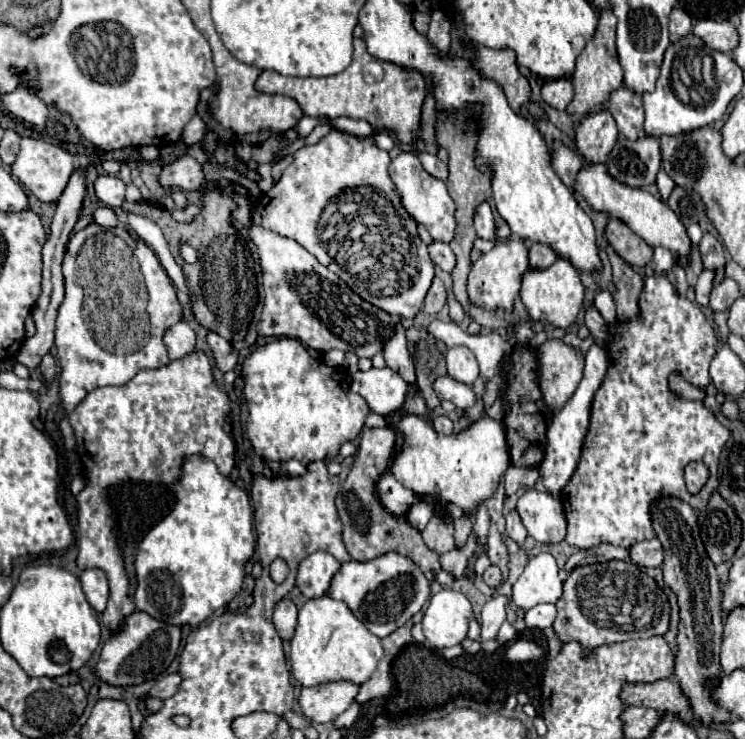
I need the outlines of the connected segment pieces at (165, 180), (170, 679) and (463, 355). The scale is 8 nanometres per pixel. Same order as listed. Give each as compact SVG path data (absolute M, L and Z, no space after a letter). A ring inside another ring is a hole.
M183 155L161 169L159 183L163 189L179 187L183 191L197 191L203 185L203 177L203 165L189 155Z
M171 673L171 675L163 677L163 679L147 693L147 697L155 697L155 699L165 701L165 699L169 699L169 697L177 691L179 683L181 683L181 677L179 677L177 673Z
M451 347L447 351L447 375L465 385L471 385L479 377L475 355L467 347Z

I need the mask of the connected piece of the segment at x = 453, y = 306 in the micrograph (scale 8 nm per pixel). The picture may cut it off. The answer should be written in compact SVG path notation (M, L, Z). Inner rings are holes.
M448 293L447 295L447 305L449 306L450 318L456 323L461 322L465 317L465 313L452 293Z

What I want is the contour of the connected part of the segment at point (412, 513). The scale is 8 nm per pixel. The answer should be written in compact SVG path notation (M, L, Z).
M425 501L413 505L413 507L407 511L407 515L405 515L405 519L409 521L409 525L413 525L413 527L419 529L419 531L423 531L423 529L427 527L427 523L431 521L431 517L433 517L433 509L431 509Z

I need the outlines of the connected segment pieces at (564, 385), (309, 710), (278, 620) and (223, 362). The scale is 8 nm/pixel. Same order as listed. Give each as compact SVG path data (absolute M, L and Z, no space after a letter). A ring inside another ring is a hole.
M547 339L539 349L539 385L545 403L557 413L583 377L585 355L563 339Z
M333 681L315 687L307 687L299 695L301 711L313 723L327 723L337 719L355 701L359 685L351 681Z
M281 599L275 605L275 613L273 613L273 625L279 633L281 639L291 639L295 625L297 625L297 607L291 599Z
M209 333L209 335L207 335L207 343L209 343L211 351L213 351L213 357L215 357L215 361L217 361L217 367L219 367L223 373L231 371L231 369L237 365L239 353L231 347L231 343L229 343L227 339L223 339L223 337L217 335L217 333Z

